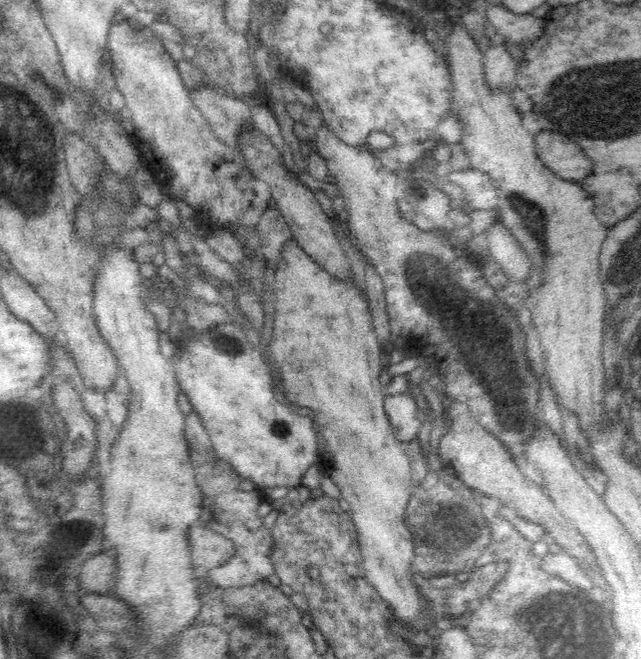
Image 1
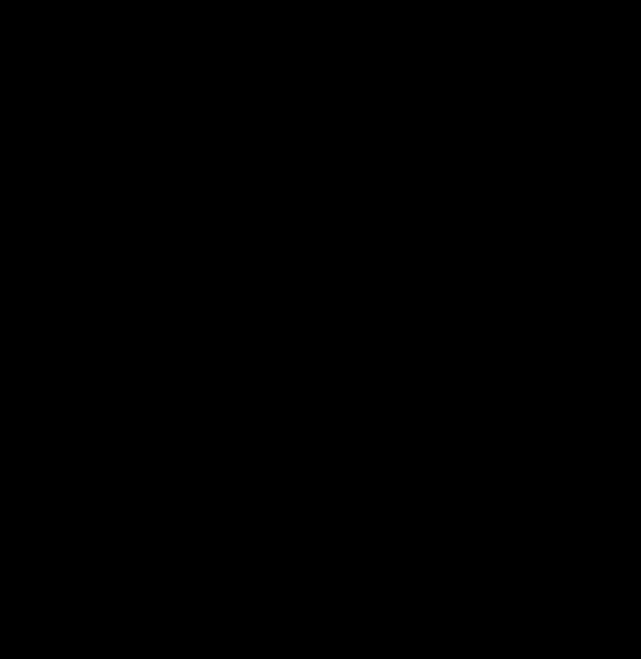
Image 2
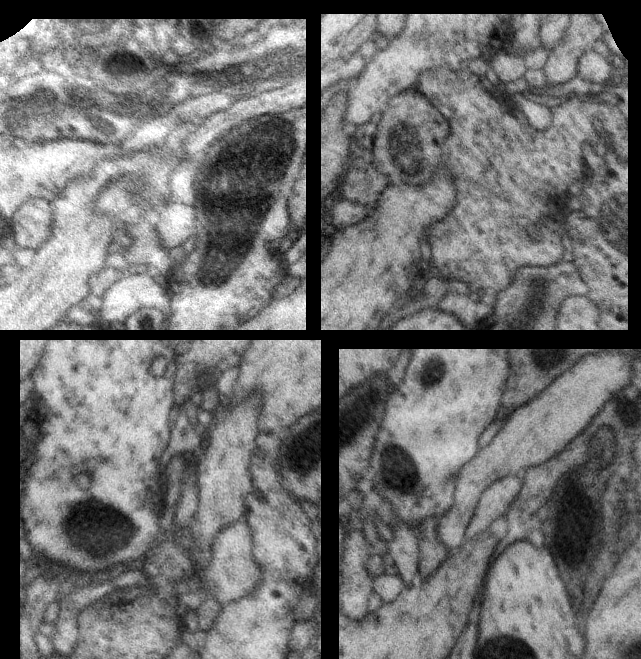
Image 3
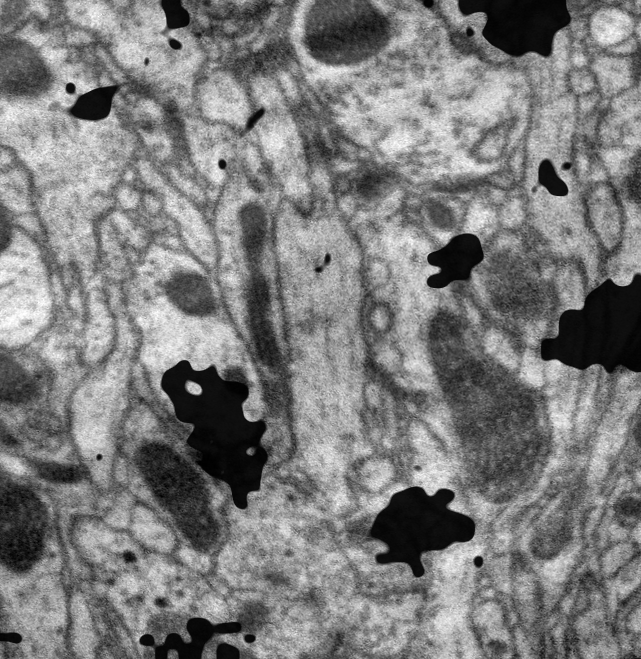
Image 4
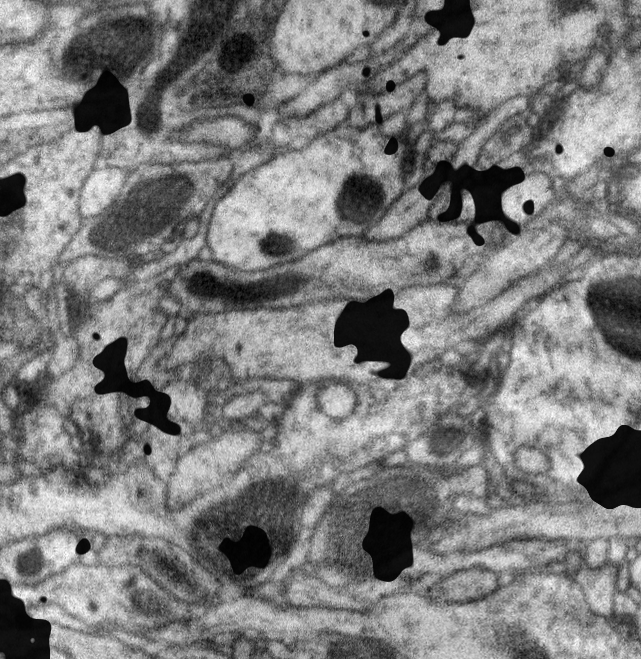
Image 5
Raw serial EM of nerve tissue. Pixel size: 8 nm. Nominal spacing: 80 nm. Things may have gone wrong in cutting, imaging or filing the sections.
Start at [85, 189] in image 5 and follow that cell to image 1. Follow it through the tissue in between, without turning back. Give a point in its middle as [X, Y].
[212, 550]

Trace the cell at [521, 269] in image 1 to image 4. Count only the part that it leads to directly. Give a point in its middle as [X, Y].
[499, 348]

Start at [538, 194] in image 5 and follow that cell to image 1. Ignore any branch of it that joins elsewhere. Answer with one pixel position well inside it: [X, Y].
[225, 116]

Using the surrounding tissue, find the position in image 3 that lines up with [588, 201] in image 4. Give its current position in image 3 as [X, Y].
[34, 241]

